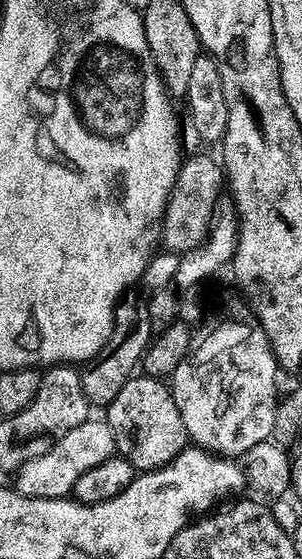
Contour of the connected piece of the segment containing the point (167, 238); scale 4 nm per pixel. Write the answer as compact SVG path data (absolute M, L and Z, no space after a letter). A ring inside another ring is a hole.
M195 155L180 164L175 187L167 200L161 220L161 243L168 252L189 254L204 244L214 224L215 209L224 187L225 172L216 158L214 160L207 155Z

